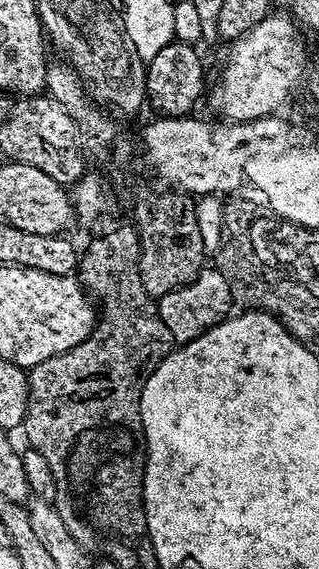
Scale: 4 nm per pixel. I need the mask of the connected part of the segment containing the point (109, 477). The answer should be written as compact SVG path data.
M123 225L120 229L111 229L108 233L93 238L88 243L87 250L82 250L81 260L77 266L77 276L92 298L98 301L99 297L101 316L98 318L94 331L80 345L61 355L53 355L49 359L45 359L45 363L37 363L27 373L27 410L21 426L21 433L27 436L26 444L39 451L41 455L45 455L46 462L49 465L55 465L55 469L63 469L63 473L71 473L71 481L75 481L75 485L79 485L79 494L91 497L91 501L95 501L95 505L103 505L103 513L107 513L107 521L111 521L111 531L127 539L138 538L147 532L147 516L143 506L143 476L147 470L147 451L143 439L143 424L141 423L141 395L149 375L153 375L153 371L157 371L157 367L173 352L177 345L173 335L169 333L169 329L162 322L156 298L151 297L149 291L145 291L145 283L141 283L139 260L142 250L141 233L138 233L131 225Z

